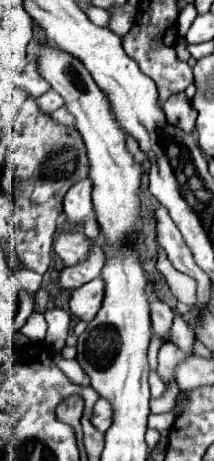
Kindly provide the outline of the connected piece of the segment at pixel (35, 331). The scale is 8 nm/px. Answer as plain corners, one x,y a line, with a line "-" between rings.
33,314
27,324
21,328
21,332
25,336
29,336
33,342
43,342
45,340
45,332
47,332
47,322
41,314

